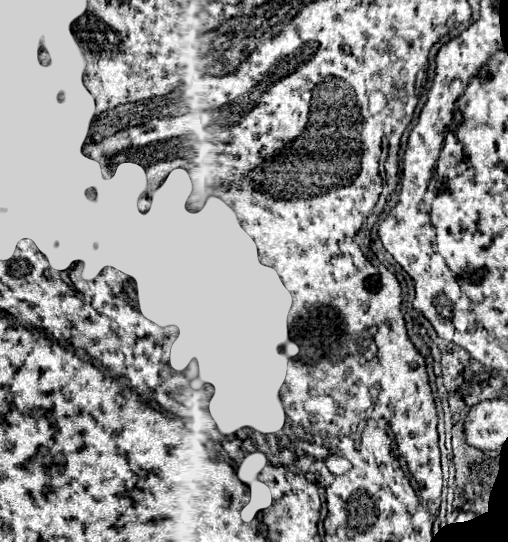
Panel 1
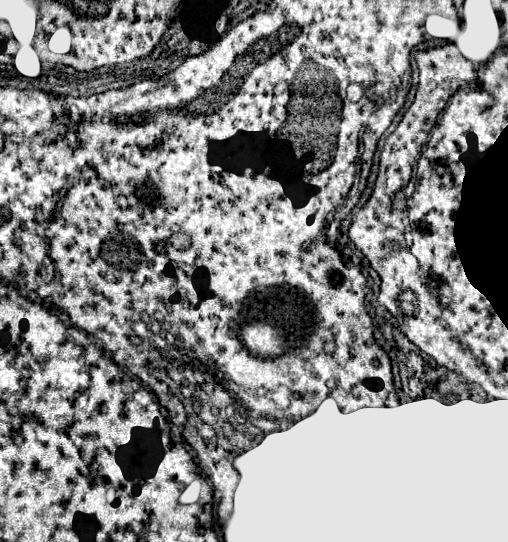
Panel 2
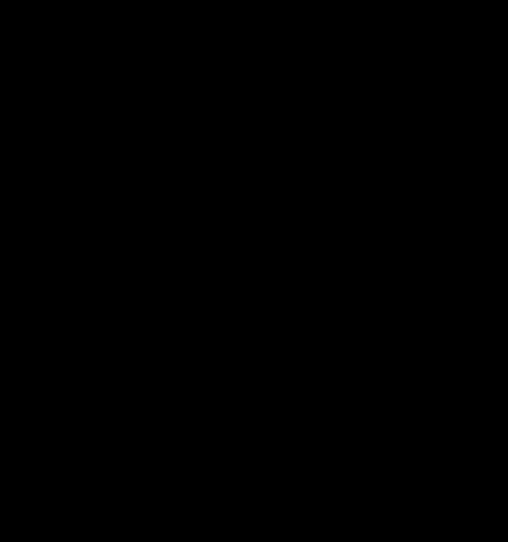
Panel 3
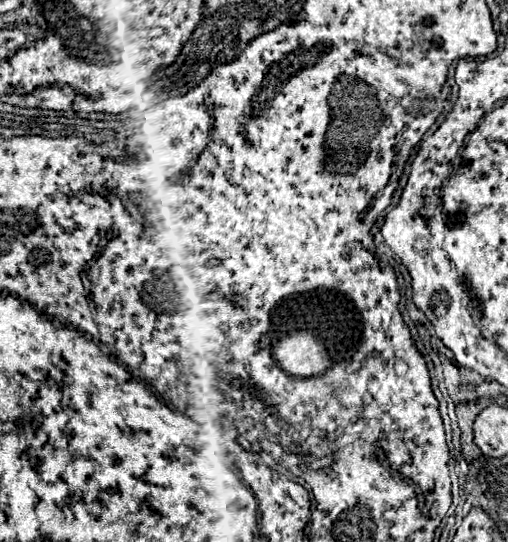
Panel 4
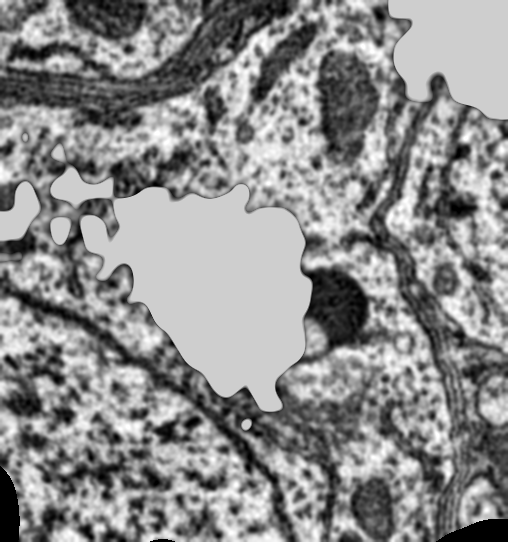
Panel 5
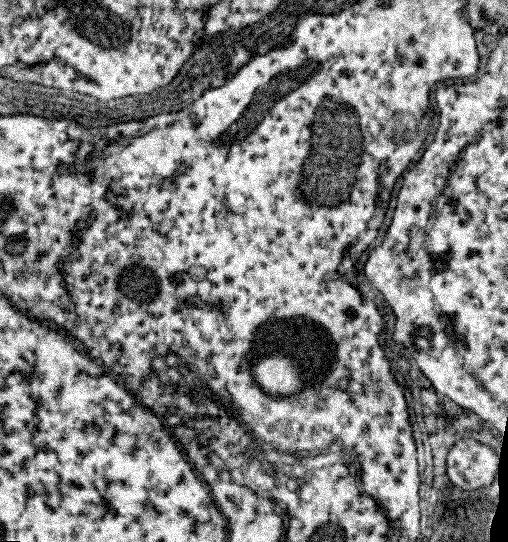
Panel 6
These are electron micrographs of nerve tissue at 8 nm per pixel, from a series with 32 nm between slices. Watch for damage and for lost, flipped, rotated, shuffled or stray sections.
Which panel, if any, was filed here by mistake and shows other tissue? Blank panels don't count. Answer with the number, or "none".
none

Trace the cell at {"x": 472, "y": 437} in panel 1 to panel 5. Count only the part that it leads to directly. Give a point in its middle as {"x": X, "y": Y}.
{"x": 502, "y": 399}

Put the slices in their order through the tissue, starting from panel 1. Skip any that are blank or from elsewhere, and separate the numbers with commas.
1, 2, 6, 4, 5

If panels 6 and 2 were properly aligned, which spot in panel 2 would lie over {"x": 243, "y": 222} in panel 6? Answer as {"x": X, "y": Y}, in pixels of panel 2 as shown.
{"x": 225, "y": 187}

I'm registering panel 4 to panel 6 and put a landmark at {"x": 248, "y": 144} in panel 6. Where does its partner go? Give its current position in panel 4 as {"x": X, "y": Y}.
{"x": 264, "y": 124}

